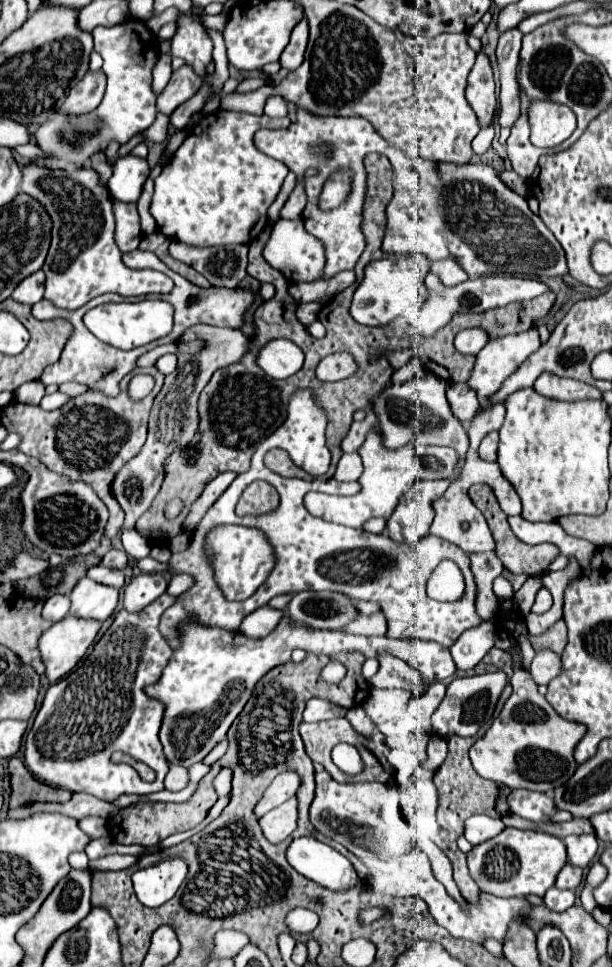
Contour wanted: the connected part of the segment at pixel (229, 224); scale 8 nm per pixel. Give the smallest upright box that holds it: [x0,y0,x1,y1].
[151,111,289,247]

